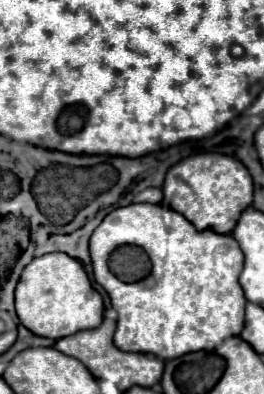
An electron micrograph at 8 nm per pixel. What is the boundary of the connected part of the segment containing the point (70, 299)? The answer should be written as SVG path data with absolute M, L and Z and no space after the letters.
M54 252L34 258L22 272L16 286L16 312L20 324L36 336L60 340L80 330L96 328L102 322L102 296L90 284L82 264L68 254Z

